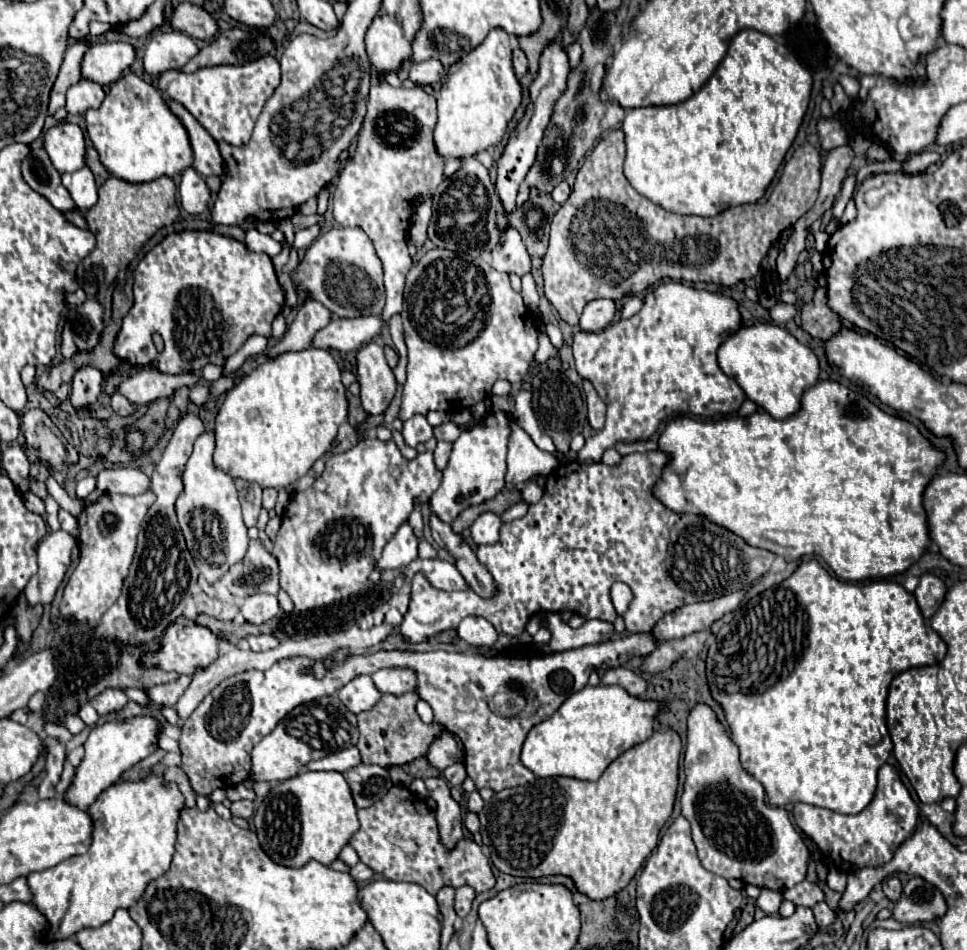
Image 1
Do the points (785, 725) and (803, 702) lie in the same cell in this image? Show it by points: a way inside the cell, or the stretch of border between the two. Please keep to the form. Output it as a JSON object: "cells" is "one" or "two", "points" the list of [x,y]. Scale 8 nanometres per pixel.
{"cells":"one","points":[[784,713]]}

